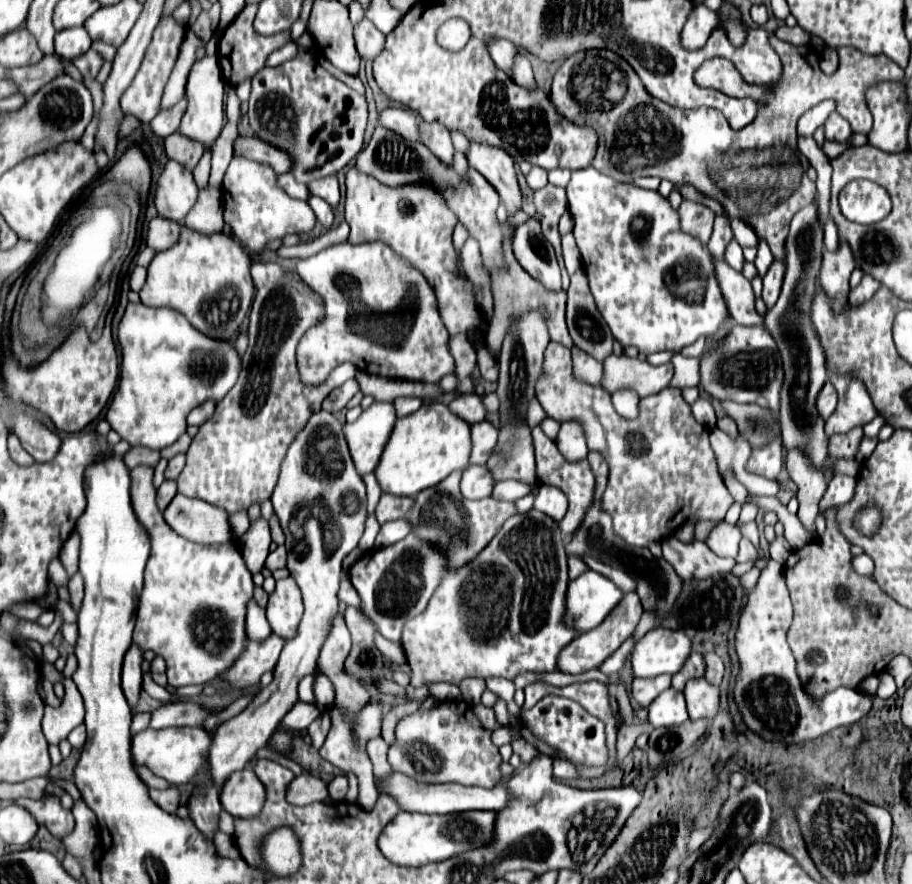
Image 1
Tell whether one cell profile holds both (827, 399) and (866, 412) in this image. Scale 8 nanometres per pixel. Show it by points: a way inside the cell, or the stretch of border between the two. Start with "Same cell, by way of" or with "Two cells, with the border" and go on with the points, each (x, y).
Two cells, with the border (825, 422), (833, 414), (838, 403), (836, 389), (829, 378)

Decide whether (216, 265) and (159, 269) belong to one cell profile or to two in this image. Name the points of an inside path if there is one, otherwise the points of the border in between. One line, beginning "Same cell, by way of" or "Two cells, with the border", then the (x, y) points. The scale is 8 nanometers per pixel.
Same cell, by way of (189, 271)

